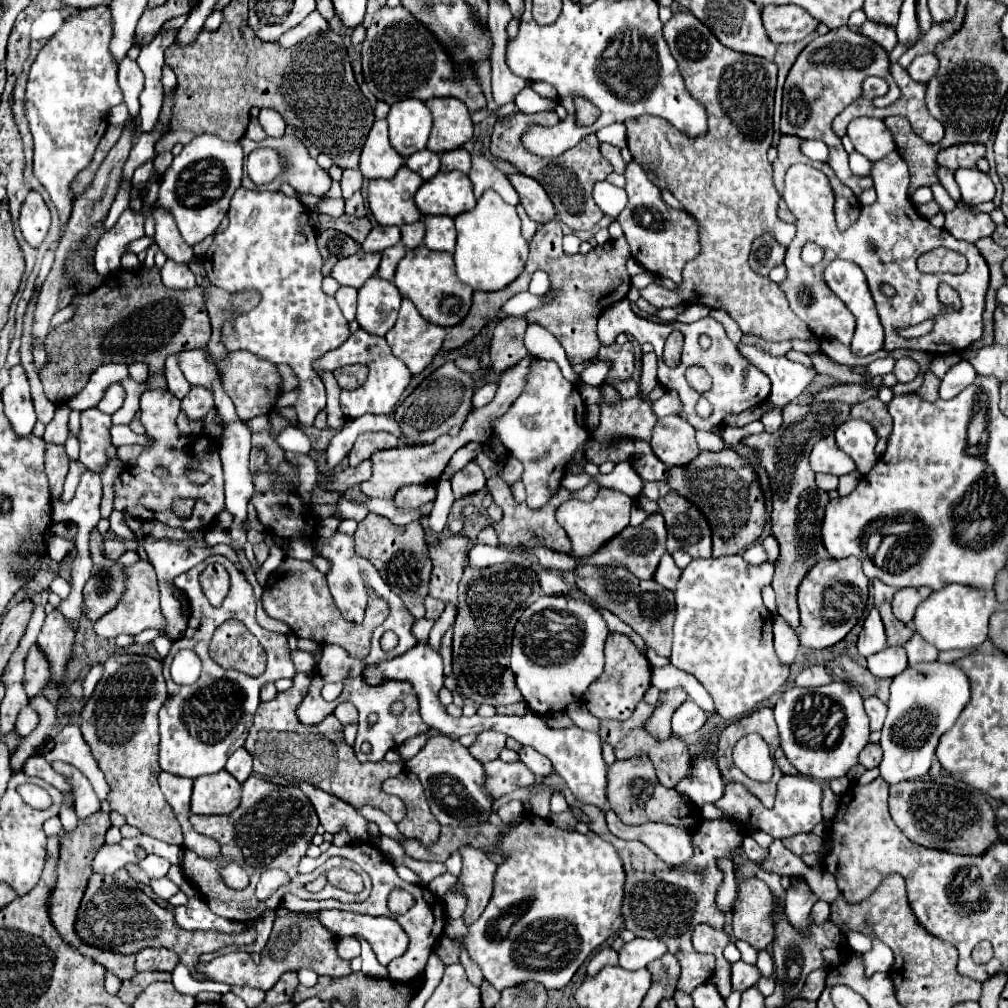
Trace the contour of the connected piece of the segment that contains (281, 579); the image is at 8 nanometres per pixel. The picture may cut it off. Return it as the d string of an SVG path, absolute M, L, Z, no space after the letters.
M286 557L282 561L282 565L268 577L268 585L262 595L262 605L264 605L264 611L272 619L286 623L294 631L296 637L312 639L320 645L326 645L326 643L342 645L344 649L348 649L348 653L352 653L360 659L364 659L368 653L368 639L370 639L372 629L389 615L386 601L378 597L373 590L368 589L367 608L371 609L368 609L368 613L366 613L366 621L362 625L344 623L344 619L340 617L340 611L336 609L336 605L328 593L324 573L314 569L310 565L310 561L298 561L294 557Z

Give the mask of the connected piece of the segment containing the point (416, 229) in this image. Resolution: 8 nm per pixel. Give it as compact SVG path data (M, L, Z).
M422 219L412 225L402 225L400 231L402 231L402 243L408 249L416 249L422 245L422 241L424 241L424 221Z

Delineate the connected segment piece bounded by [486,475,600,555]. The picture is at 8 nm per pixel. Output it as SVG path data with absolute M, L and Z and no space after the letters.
M500 475L488 479L488 481L486 481L486 487L488 487L488 491L490 491L494 503L500 505L502 511L504 511L502 521L496 523L496 525L492 525L492 527L498 531L500 545L514 547L514 549L522 547L524 551L532 551L534 547L548 547L548 549L552 549L552 551L560 551L560 553L568 553L568 555L570 555L570 541L568 541L566 531L564 531L564 529L558 525L558 521L556 521L556 509L558 509L564 501L568 501L568 499L592 501L592 499L596 497L596 493L600 491L600 483L596 483L596 481L590 481L586 487L578 489L576 493L572 493L572 491L568 491L568 489L562 487L560 493L556 493L556 497L552 497L552 503L548 503L544 509L538 509L538 511L532 509L532 511L530 511L530 509L526 507L526 503L518 505L518 503L514 501L508 483L506 483Z

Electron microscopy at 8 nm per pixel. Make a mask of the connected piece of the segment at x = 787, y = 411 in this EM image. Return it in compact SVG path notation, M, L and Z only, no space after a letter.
M832 401L832 403L810 403L810 405L786 405L782 409L784 423L780 431L774 433L758 433L744 437L742 443L750 449L756 449L762 459L762 467L770 475L772 493L774 493L774 509L772 509L772 535L780 543L780 561L784 561L784 569L776 569L772 589L776 591L776 607L778 615L800 633L800 617L796 605L796 589L804 579L804 573L812 565L822 559L828 559L828 551L822 545L820 525L824 517L824 507L830 501L828 493L818 489L814 483L814 473L810 469L808 455L812 447L848 421L850 405Z

